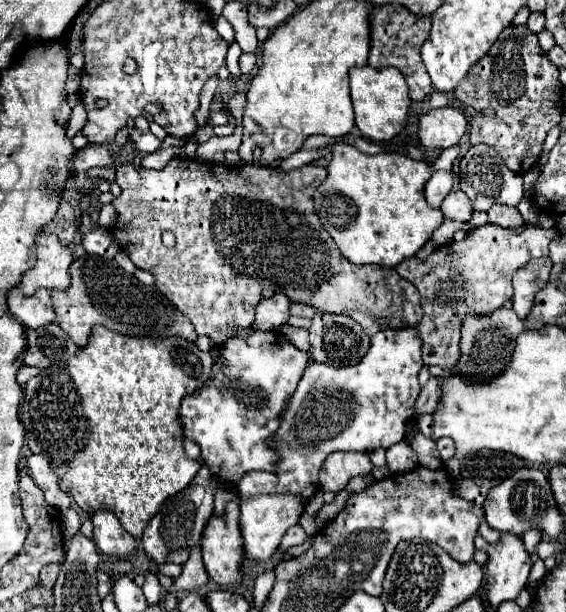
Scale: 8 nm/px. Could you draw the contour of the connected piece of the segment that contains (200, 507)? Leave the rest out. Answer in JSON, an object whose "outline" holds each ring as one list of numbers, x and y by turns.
{"outline":[[182,439,182,447,184,447,184,453,186,453,190,459,200,461,202,467,200,467,198,475,194,477,194,481,190,483,190,487,184,489,184,491,180,491,180,493,176,493,176,495,170,497,170,499,166,499,166,501,160,505,158,513,150,519,150,523,148,523,146,529,144,529,144,535,142,535,144,551,146,551,146,555,152,557,156,563,172,561,172,563,184,565,186,559,188,559,190,547,200,541,202,529,204,529,206,521,210,519,210,515,214,513,212,499,214,499,216,479,214,479,214,475,208,471,206,463,200,459,200,449,196,447,196,443,192,443,190,439]]}

